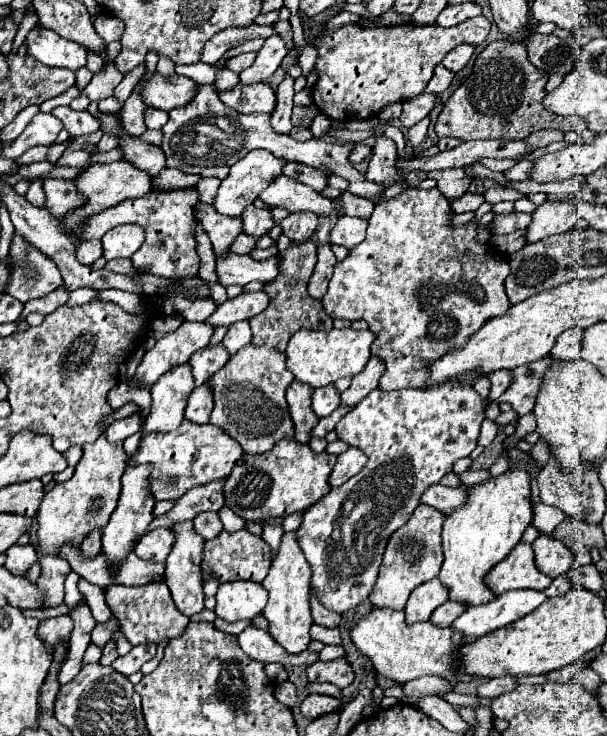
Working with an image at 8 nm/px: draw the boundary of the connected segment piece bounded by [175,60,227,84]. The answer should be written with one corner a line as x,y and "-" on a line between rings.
227,60
223,62
223,66
213,66
213,64
203,64
203,62
187,64
187,66
177,66
175,72
183,74
183,76
189,76
197,84
211,84
211,82
215,82
217,74
221,70
225,70
225,68
227,68

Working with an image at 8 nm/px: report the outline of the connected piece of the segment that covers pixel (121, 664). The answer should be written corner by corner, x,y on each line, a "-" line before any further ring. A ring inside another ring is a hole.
155,644
135,646
127,656
119,656
111,666
113,666
117,672
121,672
121,674
131,676
133,672
141,670
141,666
143,666
145,662
149,662
149,660
155,656
155,650
157,650

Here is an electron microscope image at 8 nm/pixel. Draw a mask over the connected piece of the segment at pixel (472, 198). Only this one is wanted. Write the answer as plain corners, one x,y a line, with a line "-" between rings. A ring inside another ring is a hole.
463,194
459,200
453,202
453,210
457,210
457,212
475,212
483,202
485,202
485,198
481,194

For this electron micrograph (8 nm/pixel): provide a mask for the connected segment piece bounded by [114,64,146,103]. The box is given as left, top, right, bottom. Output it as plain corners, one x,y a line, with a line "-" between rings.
140,64
123,78
123,80
114,90
114,96
119,102
125,103
125,101
132,94
136,84
144,75
145,70
146,64

